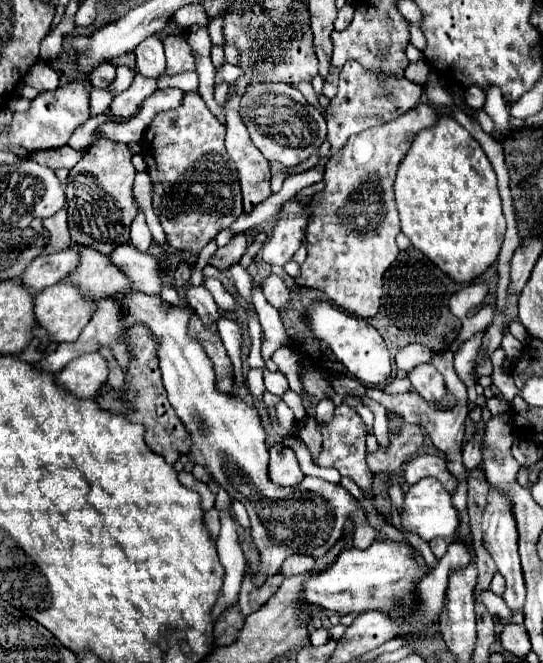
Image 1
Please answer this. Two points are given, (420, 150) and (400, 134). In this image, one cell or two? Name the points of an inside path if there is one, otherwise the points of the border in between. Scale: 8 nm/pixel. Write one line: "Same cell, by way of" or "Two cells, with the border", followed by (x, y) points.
Two cells, with the border (401, 228), (393, 189), (397, 169), (402, 158), (408, 153), (416, 134), (424, 128), (433, 126), (436, 123), (436, 116), (439, 111)

